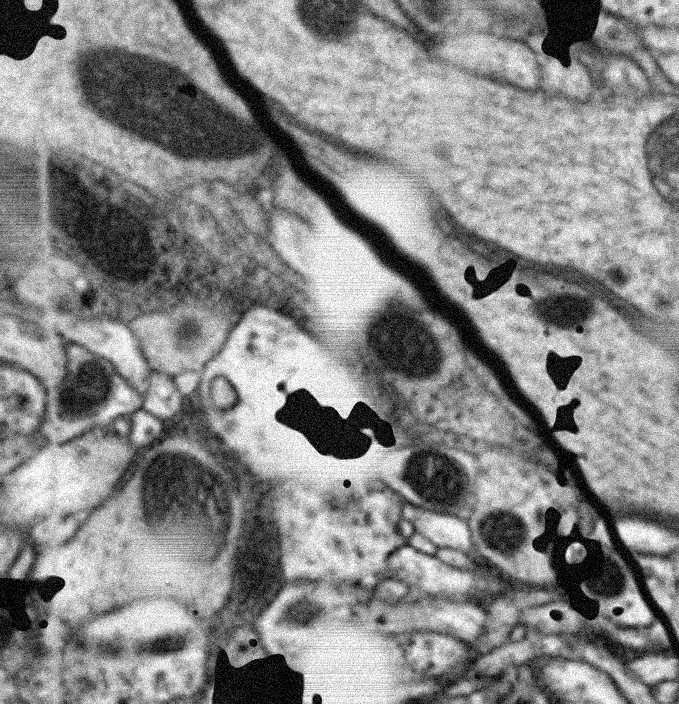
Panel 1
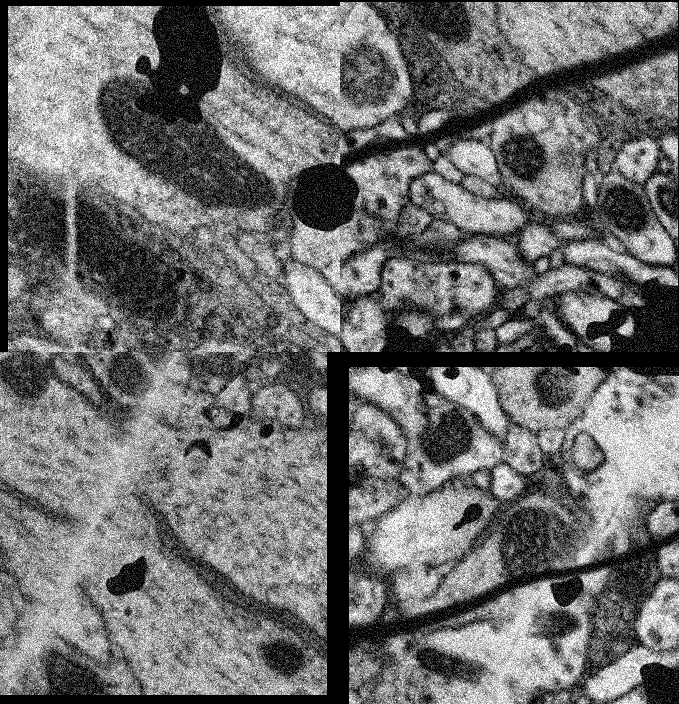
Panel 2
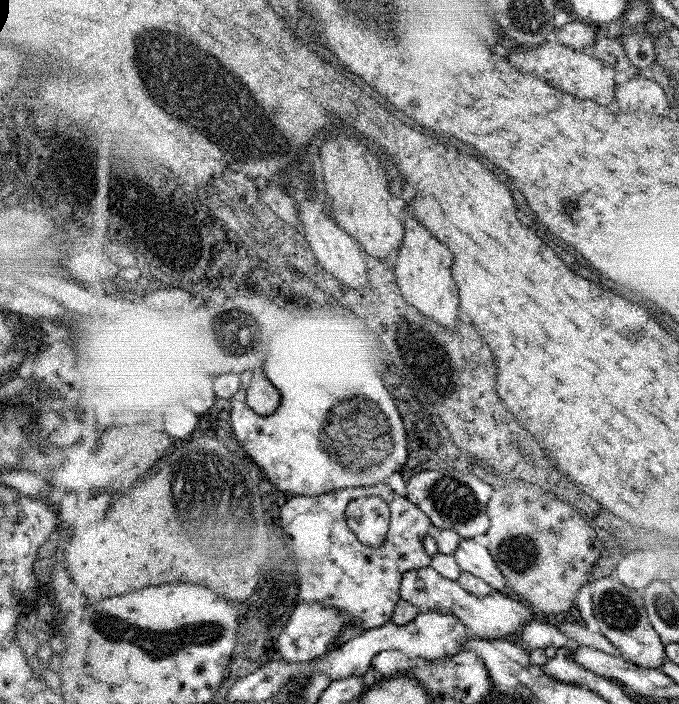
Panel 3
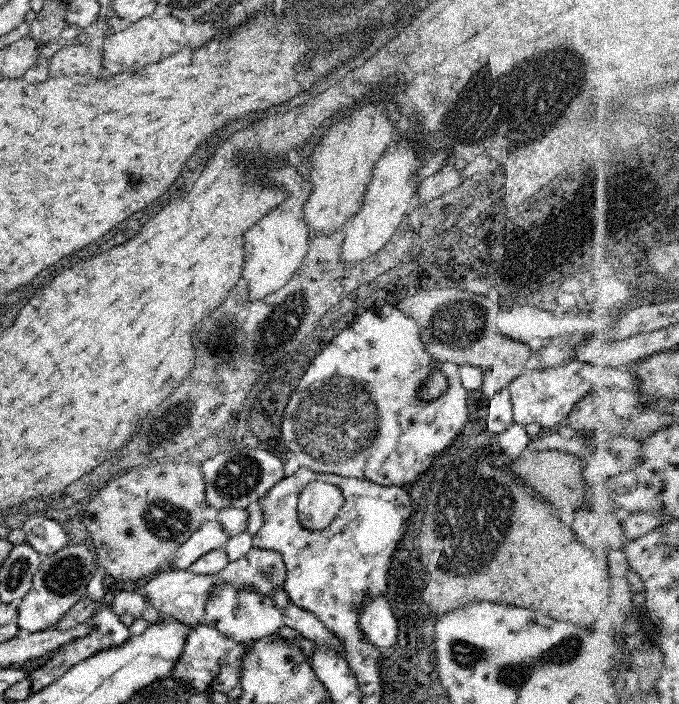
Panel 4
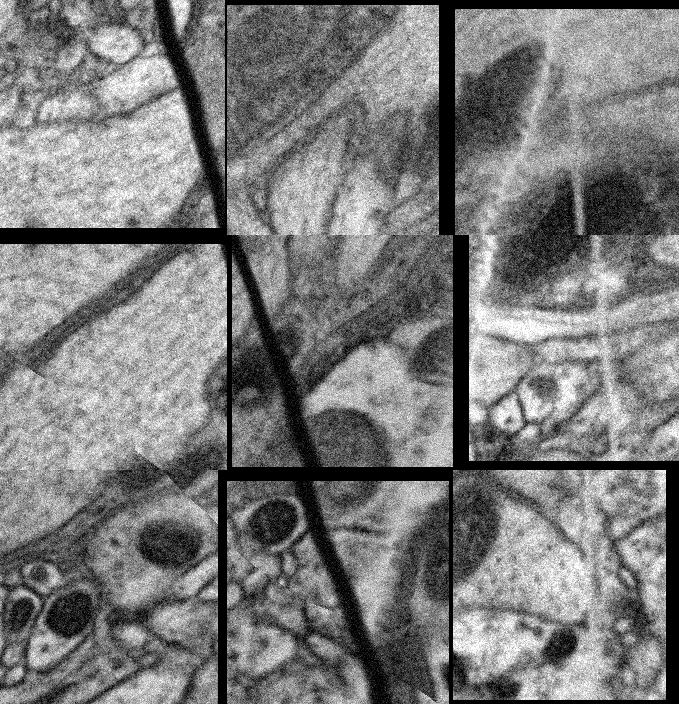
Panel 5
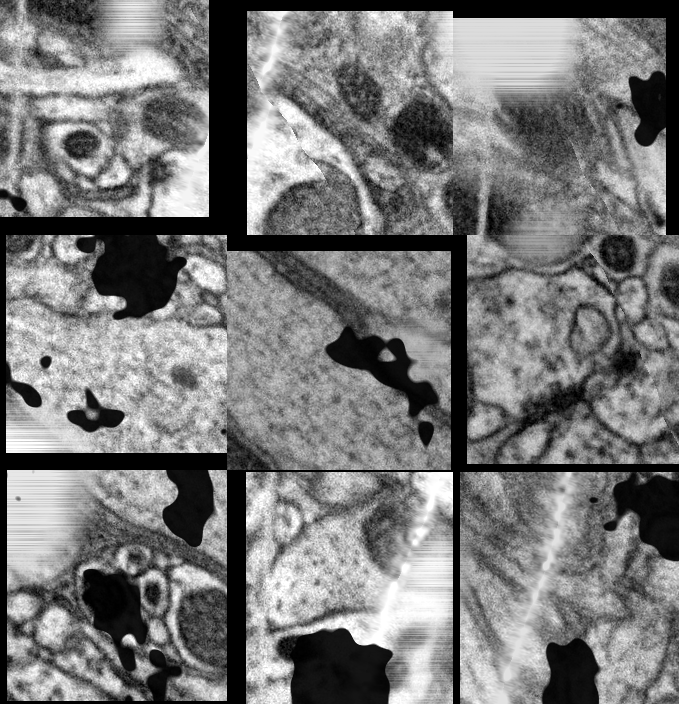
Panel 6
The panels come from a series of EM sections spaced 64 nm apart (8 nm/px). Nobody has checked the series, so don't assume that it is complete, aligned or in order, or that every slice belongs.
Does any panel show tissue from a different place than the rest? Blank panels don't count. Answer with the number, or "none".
none

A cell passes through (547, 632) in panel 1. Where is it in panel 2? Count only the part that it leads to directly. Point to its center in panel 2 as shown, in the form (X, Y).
(593, 254)

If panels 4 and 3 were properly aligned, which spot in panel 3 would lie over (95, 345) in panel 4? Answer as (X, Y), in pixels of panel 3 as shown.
(601, 376)

